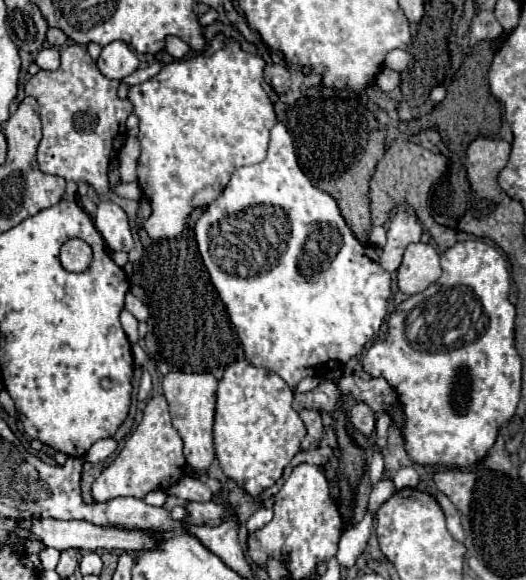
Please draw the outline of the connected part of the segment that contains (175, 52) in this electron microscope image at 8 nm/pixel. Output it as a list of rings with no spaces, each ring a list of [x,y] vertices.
[[[166,36],[166,50],[174,56],[174,58],[184,58],[188,54],[188,44],[182,42],[178,36]]]

